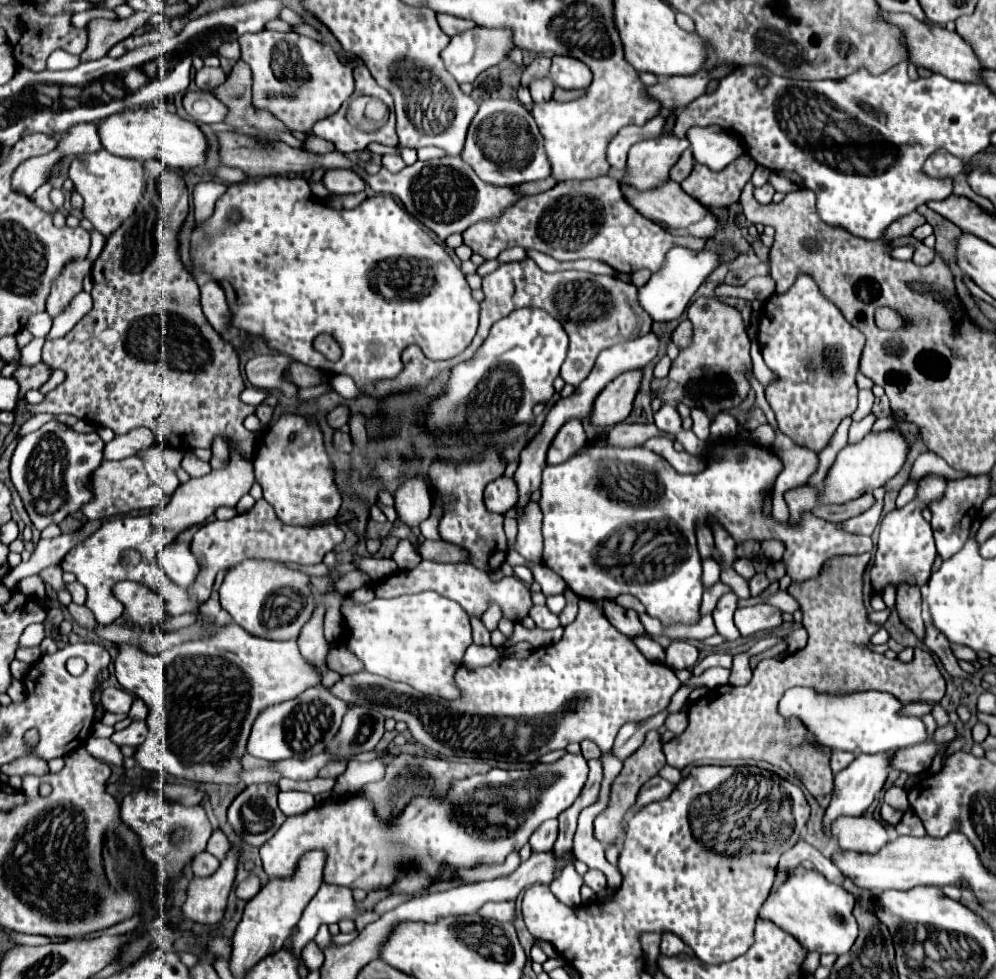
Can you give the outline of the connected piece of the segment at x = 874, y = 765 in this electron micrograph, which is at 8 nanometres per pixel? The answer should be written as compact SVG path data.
M885 753L885 755L857 755L855 761L847 769L843 769L835 775L833 799L831 799L825 815L823 815L823 833L827 837L833 839L831 825L837 817L845 817L845 815L859 817L867 811L867 807L873 803L875 795L883 789L883 783L885 783L887 773L889 773L889 757L891 757L891 753Z

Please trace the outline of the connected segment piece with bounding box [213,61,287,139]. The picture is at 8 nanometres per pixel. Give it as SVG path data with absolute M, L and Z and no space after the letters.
M245 61L235 63L227 81L219 85L213 95L229 107L227 123L233 125L237 133L275 139L275 131L287 131L287 127L283 127L283 123L277 121L271 113L257 111L251 105L251 71Z

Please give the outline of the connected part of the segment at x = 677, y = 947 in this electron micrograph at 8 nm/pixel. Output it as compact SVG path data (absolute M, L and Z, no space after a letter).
M663 933L663 941L661 941L661 953L665 957L677 957L681 953L689 955L689 957L695 957L695 953L673 933Z

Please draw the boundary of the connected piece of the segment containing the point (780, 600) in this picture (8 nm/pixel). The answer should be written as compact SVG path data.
M777 589L775 593L767 593L767 595L759 595L759 597L751 597L745 601L747 605L759 605L759 603L765 603L765 605L777 605L779 611L783 613L793 613L797 611L797 601L785 591L785 589Z

